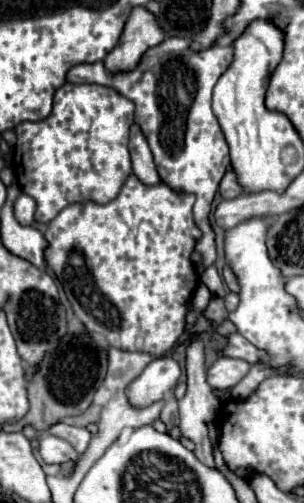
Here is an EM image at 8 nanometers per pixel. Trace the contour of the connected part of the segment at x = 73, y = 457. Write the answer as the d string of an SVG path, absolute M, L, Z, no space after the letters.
M44 434L44 438L40 440L40 456L44 458L46 464L64 464L64 462L76 464L78 460L78 452L72 448L72 444L52 434Z

